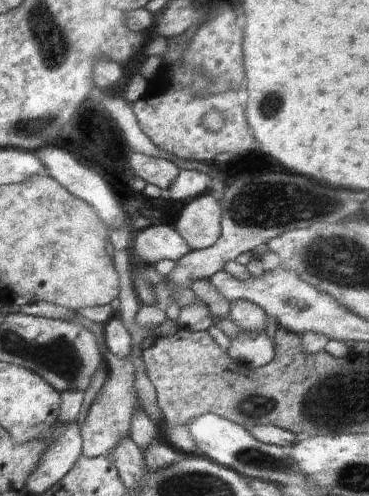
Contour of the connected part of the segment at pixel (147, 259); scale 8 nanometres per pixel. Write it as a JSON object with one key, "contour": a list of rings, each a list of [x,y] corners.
{"contour":[[[165,224],[153,225],[139,231],[131,245],[144,266],[154,266],[162,260],[177,262],[193,251],[179,236],[175,227]]]}

